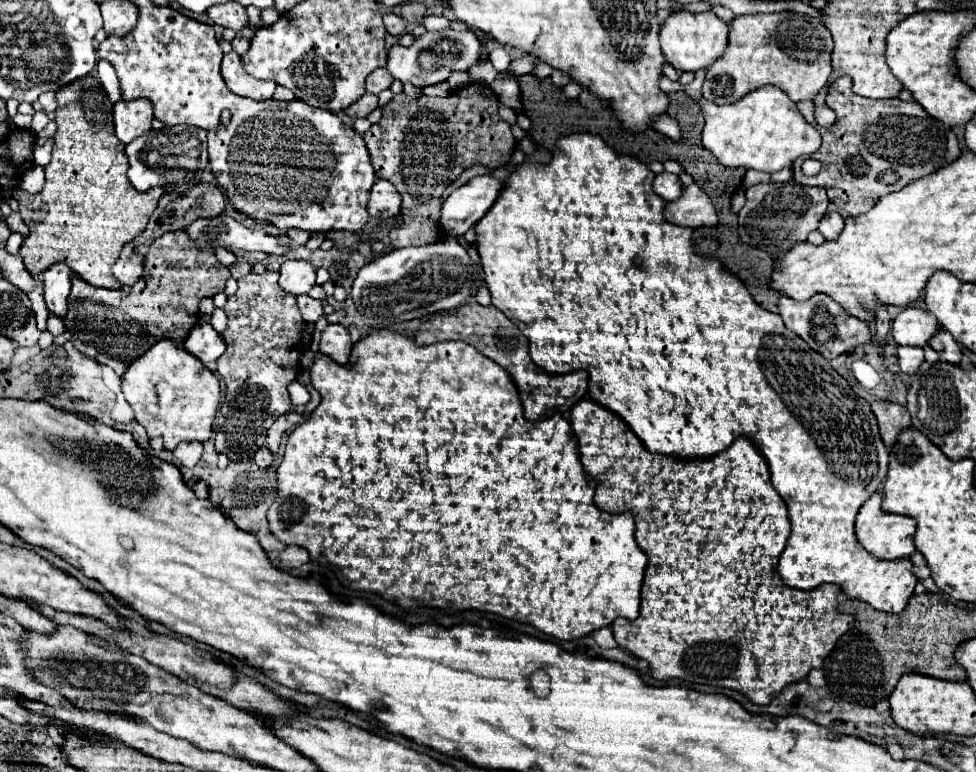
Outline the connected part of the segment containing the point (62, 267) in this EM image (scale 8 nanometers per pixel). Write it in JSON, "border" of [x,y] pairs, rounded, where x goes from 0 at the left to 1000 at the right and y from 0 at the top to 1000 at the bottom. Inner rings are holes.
{"border":[[[55,342],[43,355],[45,391],[59,412],[68,409],[70,381],[72,381],[72,347],[68,342]]]}

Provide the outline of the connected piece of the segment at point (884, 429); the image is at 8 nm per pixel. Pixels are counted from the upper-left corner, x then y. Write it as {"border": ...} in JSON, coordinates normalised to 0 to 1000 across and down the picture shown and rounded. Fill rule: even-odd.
{"border":[[[893,521],[891,528],[900,544],[900,554],[902,554],[906,575],[914,578],[918,573],[920,557],[932,552],[930,531],[922,523],[914,523],[914,521]]]}

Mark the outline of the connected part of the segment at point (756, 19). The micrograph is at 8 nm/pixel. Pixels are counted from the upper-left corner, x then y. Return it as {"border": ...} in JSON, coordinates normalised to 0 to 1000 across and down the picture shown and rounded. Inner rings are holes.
{"border":[[[764,18],[756,21],[748,31],[748,49],[744,67],[725,88],[721,104],[721,124],[732,135],[748,135],[764,124],[766,119],[785,109],[797,111],[814,132],[832,130],[848,106],[852,52],[848,39],[840,28],[818,28],[816,18]],[[832,49],[824,65],[818,62],[818,52]]]}

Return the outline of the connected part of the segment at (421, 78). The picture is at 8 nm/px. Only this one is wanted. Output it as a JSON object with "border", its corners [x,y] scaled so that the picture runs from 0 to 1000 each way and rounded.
{"border":[[[436,47],[426,52],[422,60],[414,62],[414,60],[402,60],[398,65],[398,80],[395,80],[395,88],[400,91],[400,96],[410,104],[410,106],[420,106],[428,114],[434,114],[434,111],[441,111],[441,109],[451,109],[455,104],[441,104],[441,93],[445,91],[451,91],[451,88],[441,88],[441,91],[434,91],[428,80],[428,73],[432,70],[436,60]]]}

